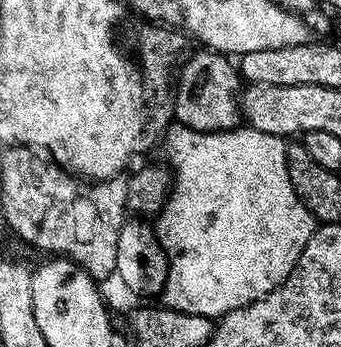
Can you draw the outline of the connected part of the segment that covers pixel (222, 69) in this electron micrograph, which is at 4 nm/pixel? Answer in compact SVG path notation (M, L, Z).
M197 51L201 52L195 53L181 68L173 104L171 100L171 116L180 127L196 132L231 132L243 120L239 103L243 81L238 65L226 53Z

